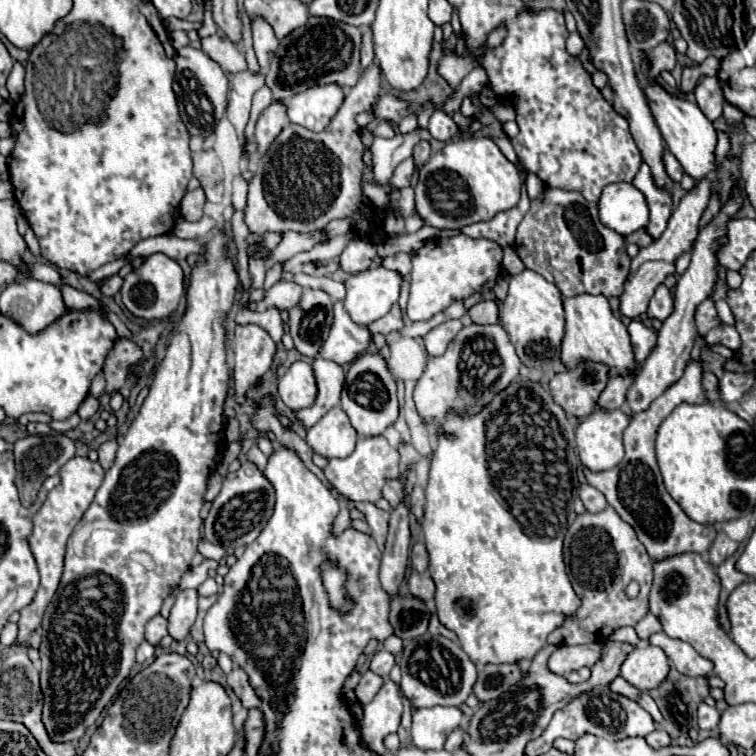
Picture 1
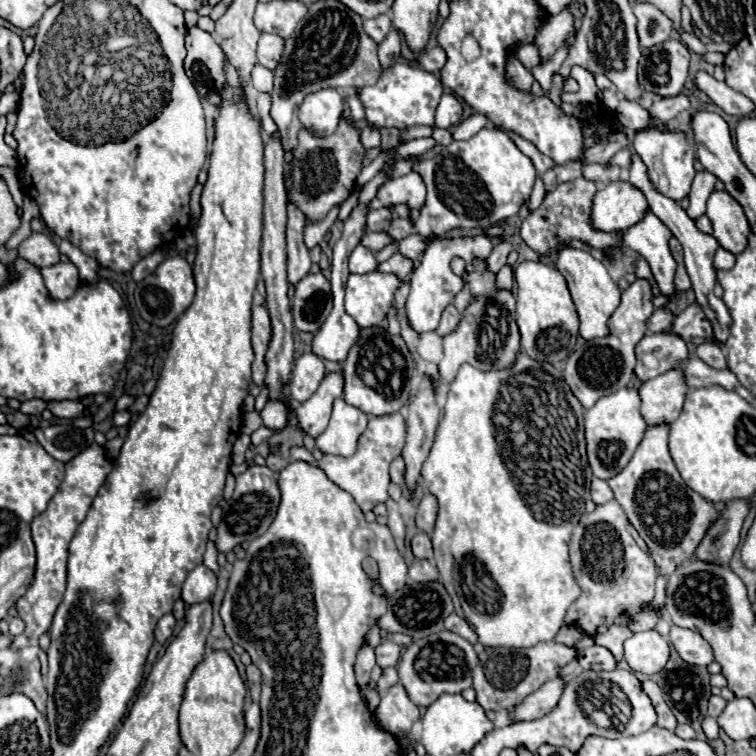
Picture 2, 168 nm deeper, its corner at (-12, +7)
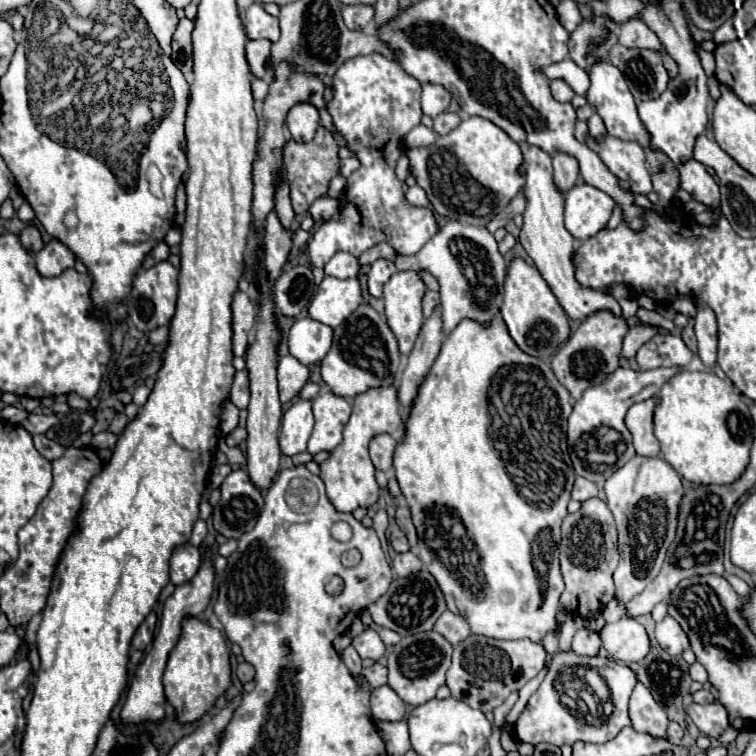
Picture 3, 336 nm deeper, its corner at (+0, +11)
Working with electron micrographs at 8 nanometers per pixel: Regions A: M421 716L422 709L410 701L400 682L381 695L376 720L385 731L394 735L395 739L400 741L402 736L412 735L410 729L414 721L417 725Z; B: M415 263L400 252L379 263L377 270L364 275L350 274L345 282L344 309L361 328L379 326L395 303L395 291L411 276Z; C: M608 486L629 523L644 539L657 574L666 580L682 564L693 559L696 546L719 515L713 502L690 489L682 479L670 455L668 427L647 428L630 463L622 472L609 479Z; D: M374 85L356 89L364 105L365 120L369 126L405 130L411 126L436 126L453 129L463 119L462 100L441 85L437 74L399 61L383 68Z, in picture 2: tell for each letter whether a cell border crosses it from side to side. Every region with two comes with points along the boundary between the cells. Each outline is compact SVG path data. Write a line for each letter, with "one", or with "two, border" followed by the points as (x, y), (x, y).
A: one
B: two, border (377, 270), (391, 272), (401, 281)
C: one
D: two, border (446, 89), (435, 106), (435, 125)

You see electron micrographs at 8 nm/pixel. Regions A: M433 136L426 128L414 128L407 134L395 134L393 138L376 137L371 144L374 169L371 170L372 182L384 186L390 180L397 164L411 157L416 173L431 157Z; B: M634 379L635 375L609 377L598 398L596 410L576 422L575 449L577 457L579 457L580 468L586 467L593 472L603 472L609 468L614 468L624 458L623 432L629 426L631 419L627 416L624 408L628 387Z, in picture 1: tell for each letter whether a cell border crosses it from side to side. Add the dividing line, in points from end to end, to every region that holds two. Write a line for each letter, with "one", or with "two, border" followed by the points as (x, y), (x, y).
A: two, border (431, 142), (422, 139), (412, 149), (411, 157)
B: two, border (597, 408), (600, 407), (607, 411), (623, 409)

